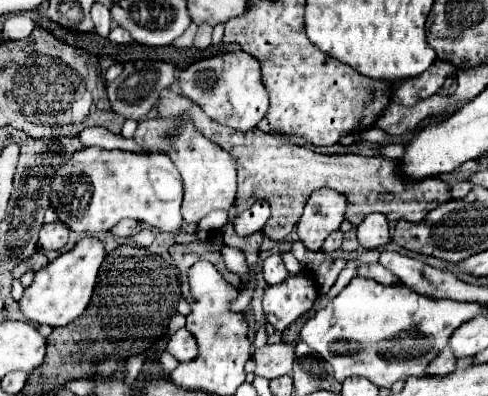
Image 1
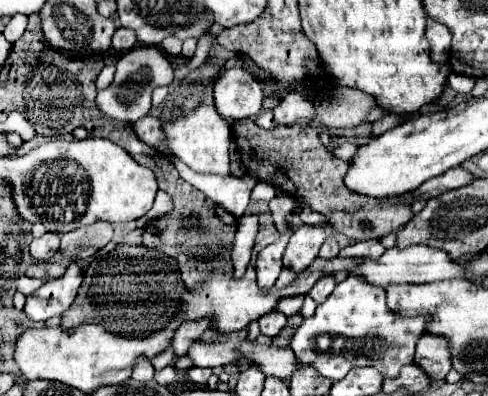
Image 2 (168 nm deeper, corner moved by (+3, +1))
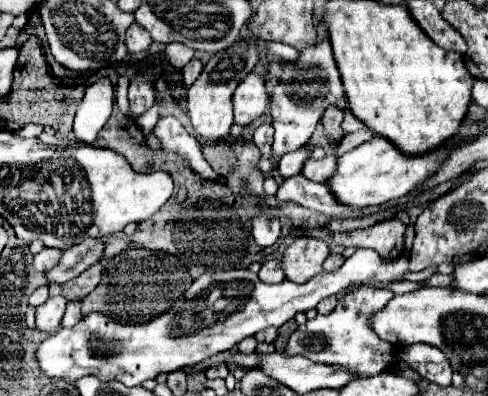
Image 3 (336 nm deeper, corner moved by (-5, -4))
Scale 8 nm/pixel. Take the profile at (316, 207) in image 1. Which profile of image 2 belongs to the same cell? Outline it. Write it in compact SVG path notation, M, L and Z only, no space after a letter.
M302 225L298 227L284 251L284 267L294 271L304 271L316 257L326 239L326 233L320 225Z

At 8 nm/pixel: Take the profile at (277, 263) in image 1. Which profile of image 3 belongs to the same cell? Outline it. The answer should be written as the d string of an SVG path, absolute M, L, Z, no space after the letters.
M268 260L262 264L260 272L258 272L258 278L262 282L268 282L268 284L278 284L278 282L284 282L284 272L282 272L282 262L280 260Z

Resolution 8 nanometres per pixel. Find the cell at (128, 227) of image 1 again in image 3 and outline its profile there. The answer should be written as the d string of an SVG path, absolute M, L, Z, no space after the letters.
M104 238L88 240L80 246L72 246L62 254L62 260L46 272L48 284L64 284L78 274L82 274L86 268L96 264L100 260L100 246L104 246Z

